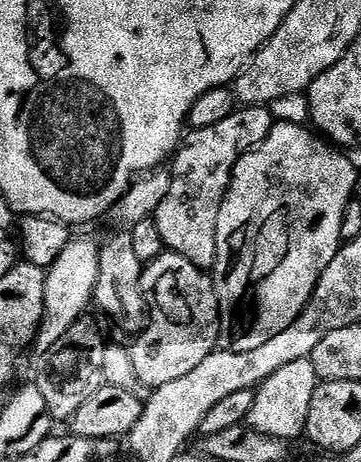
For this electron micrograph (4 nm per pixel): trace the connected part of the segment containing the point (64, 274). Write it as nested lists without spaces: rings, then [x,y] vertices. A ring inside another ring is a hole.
[[[88,237],[71,238],[67,248],[58,256],[53,265],[47,270],[45,281],[45,316],[34,337],[32,351],[40,356],[70,331],[71,327],[83,318],[86,309],[93,304],[96,277],[99,276],[99,253],[101,251],[98,241]]]

